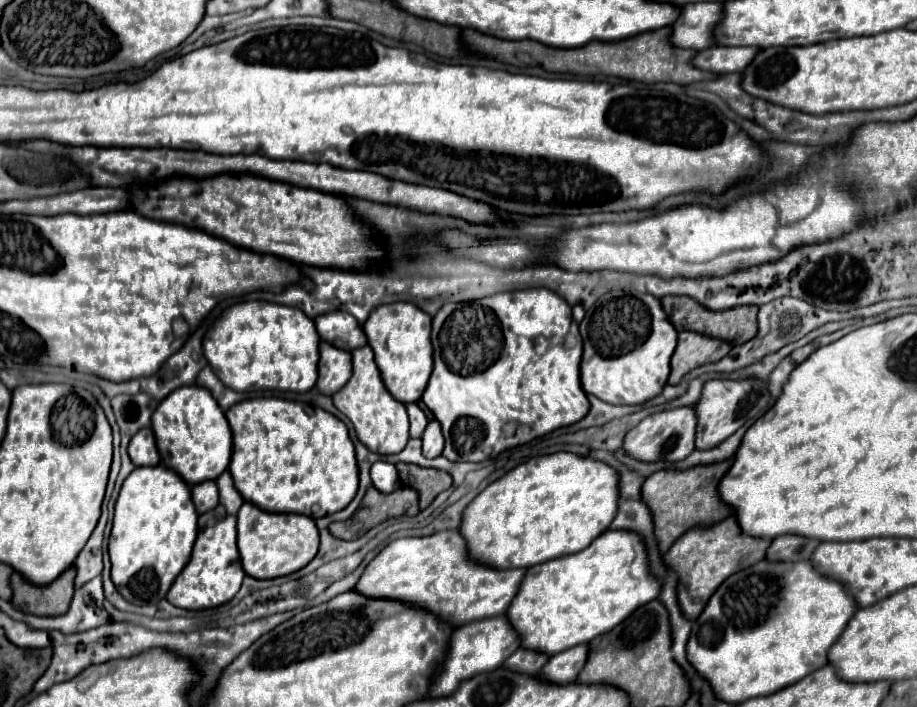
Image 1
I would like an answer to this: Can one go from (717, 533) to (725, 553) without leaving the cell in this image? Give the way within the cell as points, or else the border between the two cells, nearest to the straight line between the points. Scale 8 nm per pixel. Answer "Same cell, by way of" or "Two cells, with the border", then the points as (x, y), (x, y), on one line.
Same cell, by way of (725, 543)

